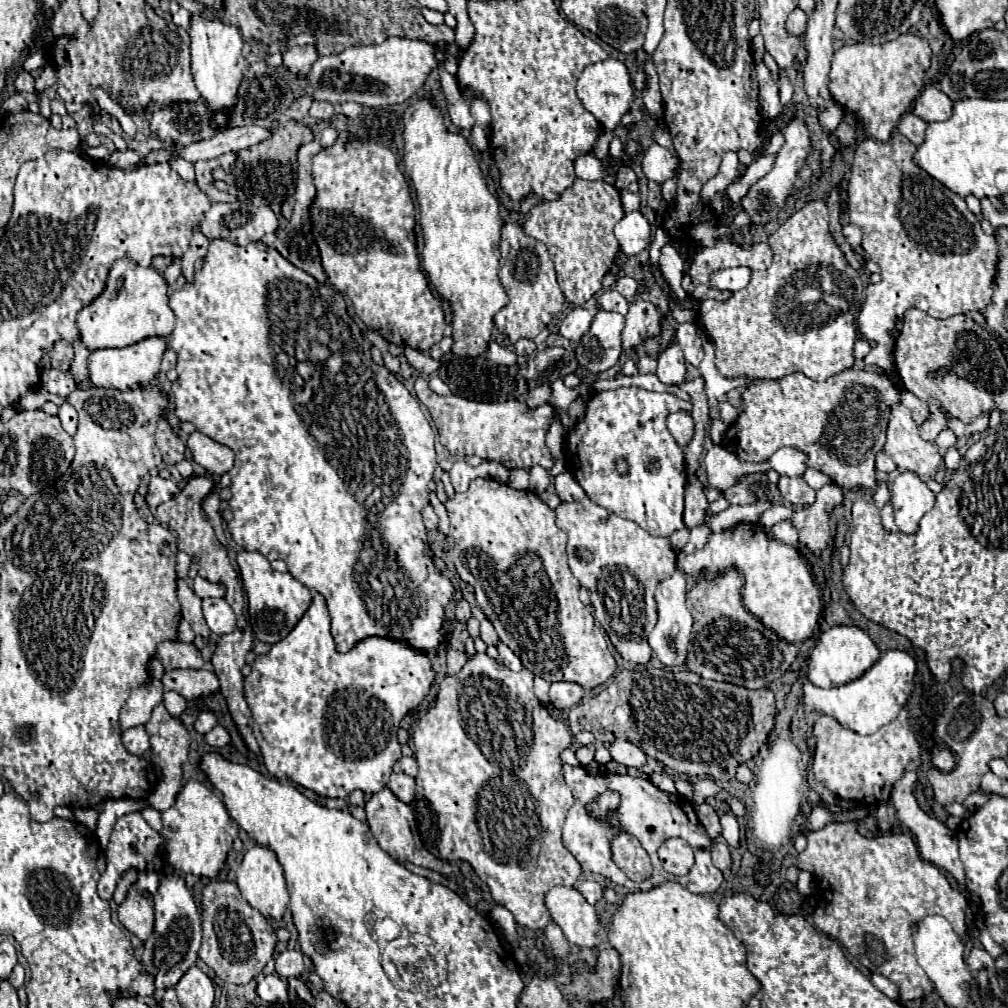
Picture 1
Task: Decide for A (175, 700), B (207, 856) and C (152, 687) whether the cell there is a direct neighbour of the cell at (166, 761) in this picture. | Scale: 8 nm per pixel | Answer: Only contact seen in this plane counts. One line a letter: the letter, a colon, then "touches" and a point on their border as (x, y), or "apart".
A: touches (168, 711)
B: touches (173, 802)
C: touches (151, 712)

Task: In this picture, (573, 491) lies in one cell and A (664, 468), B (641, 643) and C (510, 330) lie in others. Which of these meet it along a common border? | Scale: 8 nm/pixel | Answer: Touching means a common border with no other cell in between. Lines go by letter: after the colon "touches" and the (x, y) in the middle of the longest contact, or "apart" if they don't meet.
A: touches (577, 481)
B: touches (574, 501)
C: apart

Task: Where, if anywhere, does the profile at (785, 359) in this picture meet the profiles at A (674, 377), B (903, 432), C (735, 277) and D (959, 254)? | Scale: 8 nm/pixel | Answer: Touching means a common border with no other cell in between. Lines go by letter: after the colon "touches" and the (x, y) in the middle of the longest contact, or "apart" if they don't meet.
A: apart
B: apart
C: touches (746, 285)
D: touches (859, 310)

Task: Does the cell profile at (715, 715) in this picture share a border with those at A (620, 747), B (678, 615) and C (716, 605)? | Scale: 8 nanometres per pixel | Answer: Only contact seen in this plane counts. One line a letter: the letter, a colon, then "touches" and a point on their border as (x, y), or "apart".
A: touches (631, 743)
B: touches (672, 668)
C: touches (723, 681)

